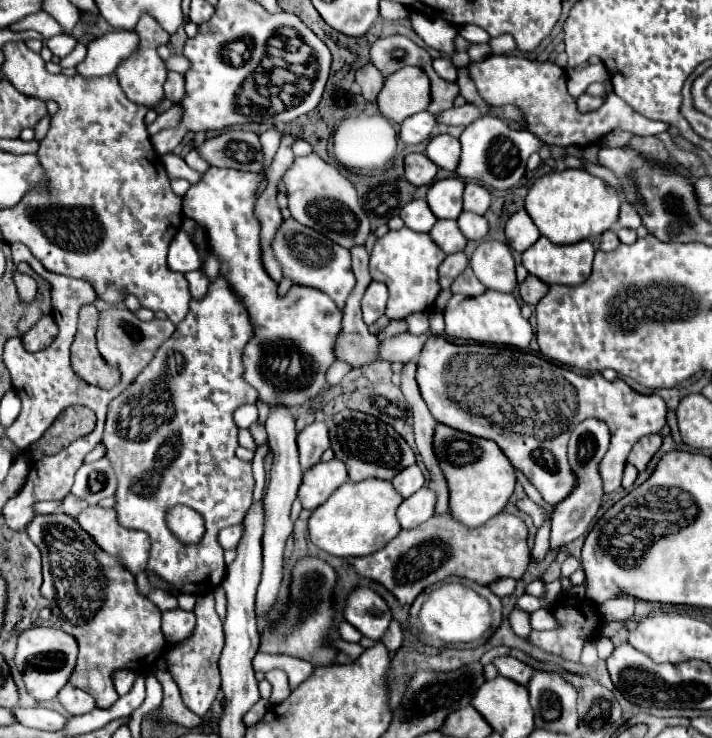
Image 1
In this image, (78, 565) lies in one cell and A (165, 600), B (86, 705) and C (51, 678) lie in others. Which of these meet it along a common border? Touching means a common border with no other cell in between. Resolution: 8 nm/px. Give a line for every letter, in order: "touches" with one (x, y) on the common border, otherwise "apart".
A: touches (153, 603)
B: touches (85, 692)
C: touches (75, 642)

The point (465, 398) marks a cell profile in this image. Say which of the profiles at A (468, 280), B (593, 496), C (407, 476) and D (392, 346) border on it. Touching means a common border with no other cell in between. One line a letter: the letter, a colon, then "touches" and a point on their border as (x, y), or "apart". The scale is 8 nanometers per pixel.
A: apart
B: touches (601, 459)
C: apart
D: touches (422, 347)

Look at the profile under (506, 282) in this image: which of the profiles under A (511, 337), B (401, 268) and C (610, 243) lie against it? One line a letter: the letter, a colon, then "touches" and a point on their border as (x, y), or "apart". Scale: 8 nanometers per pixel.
A: touches (501, 292)
B: apart
C: apart

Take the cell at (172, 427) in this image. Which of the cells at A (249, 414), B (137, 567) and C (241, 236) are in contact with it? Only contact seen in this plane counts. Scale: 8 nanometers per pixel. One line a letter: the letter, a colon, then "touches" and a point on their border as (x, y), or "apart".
A: touches (235, 411)
B: touches (135, 529)
C: touches (249, 339)

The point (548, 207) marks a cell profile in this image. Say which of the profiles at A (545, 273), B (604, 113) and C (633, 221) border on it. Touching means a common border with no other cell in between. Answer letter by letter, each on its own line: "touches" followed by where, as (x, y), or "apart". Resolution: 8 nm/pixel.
A: touches (565, 243)
B: apart
C: touches (618, 213)

